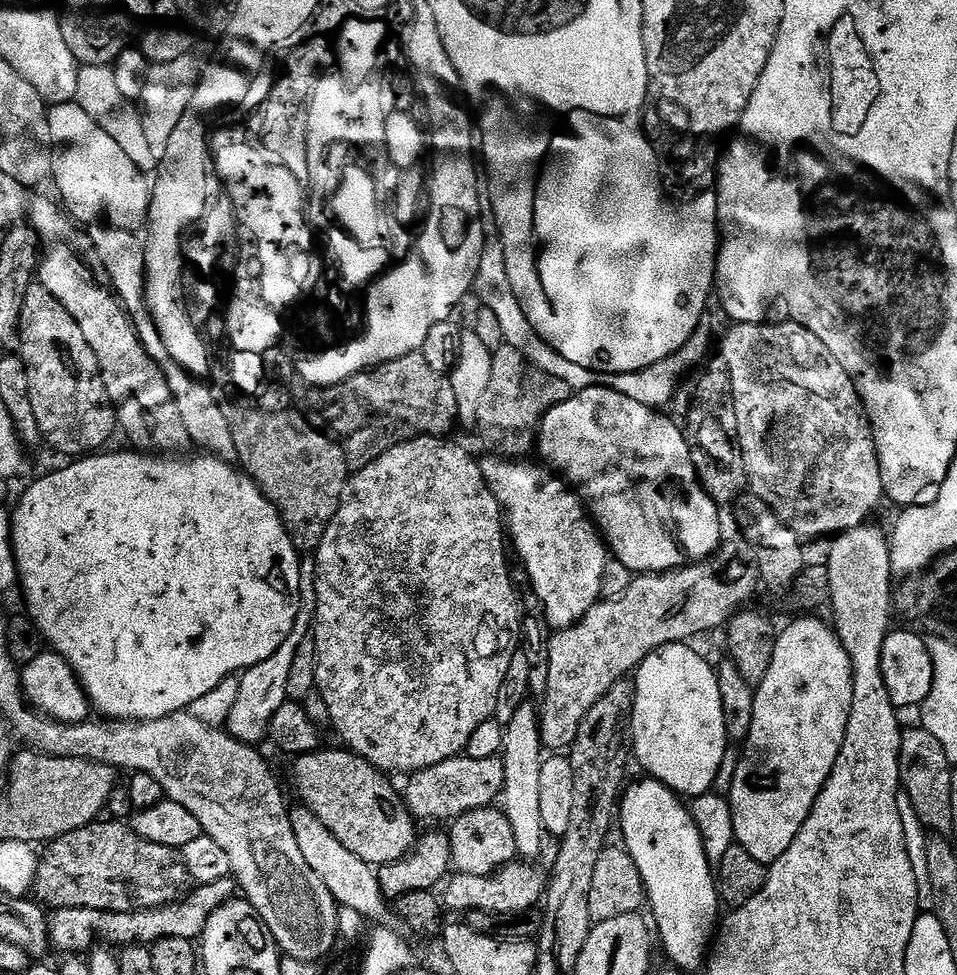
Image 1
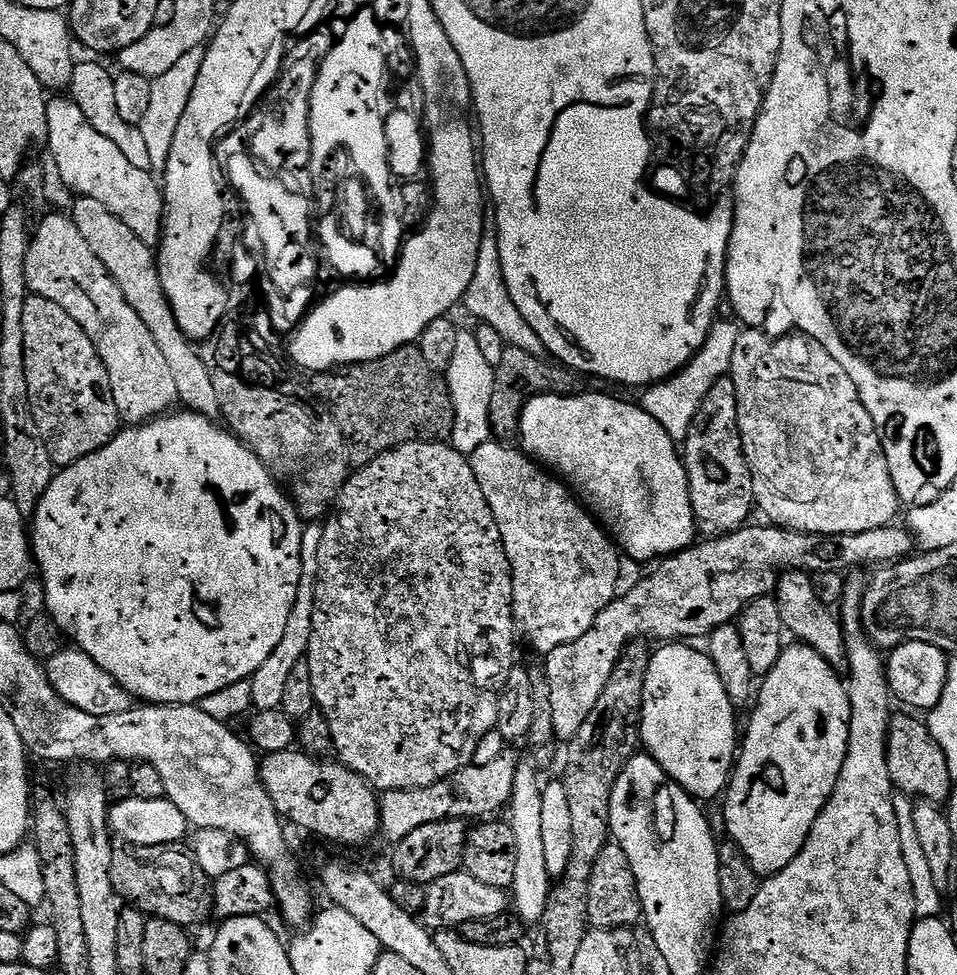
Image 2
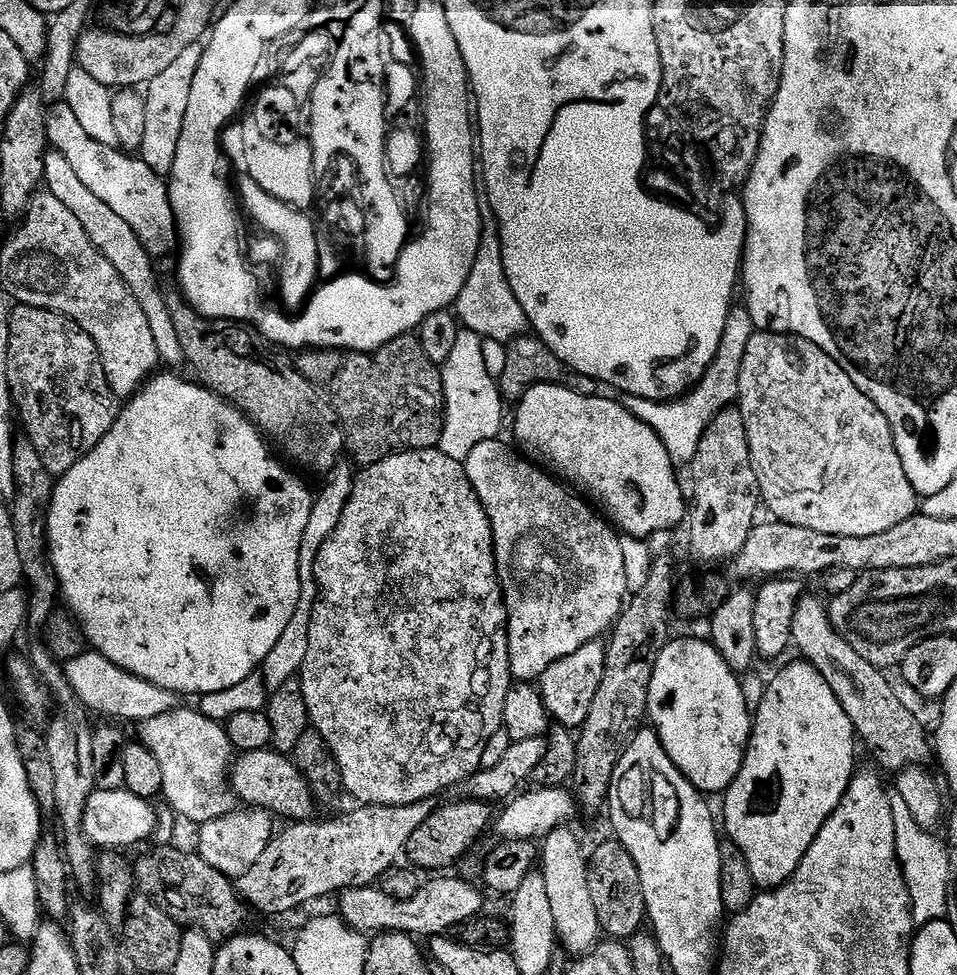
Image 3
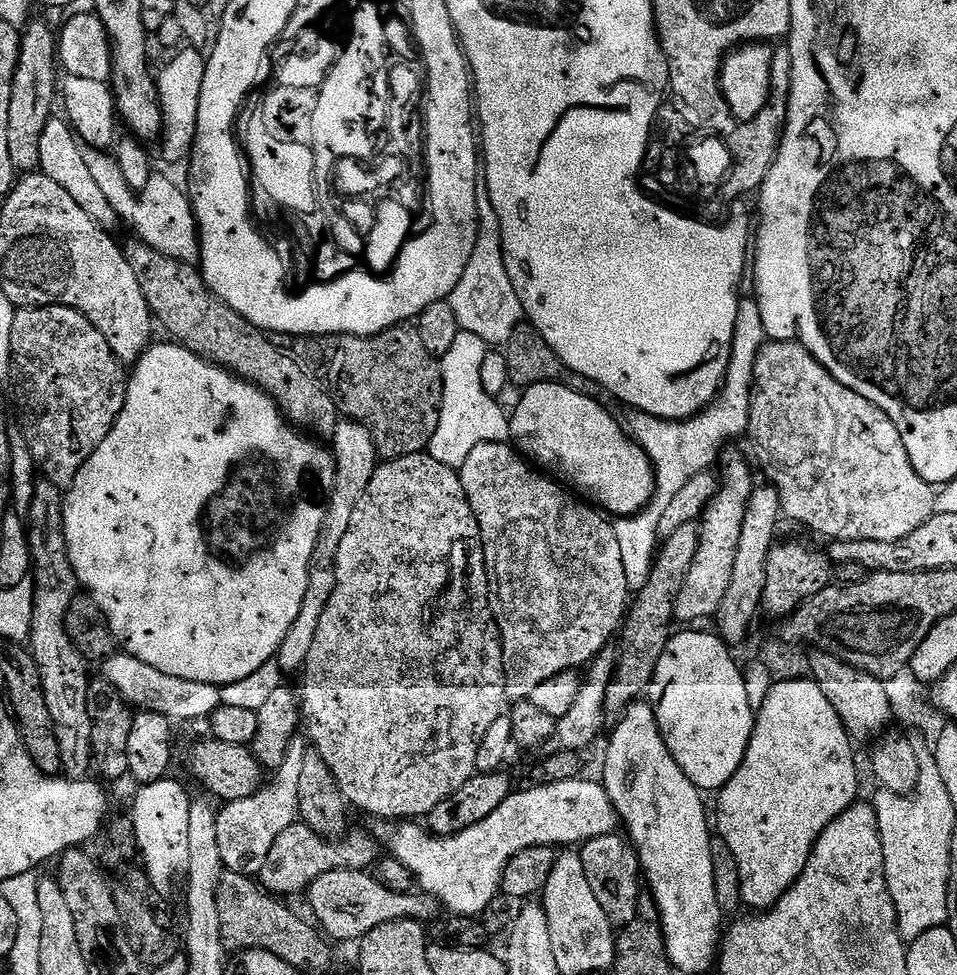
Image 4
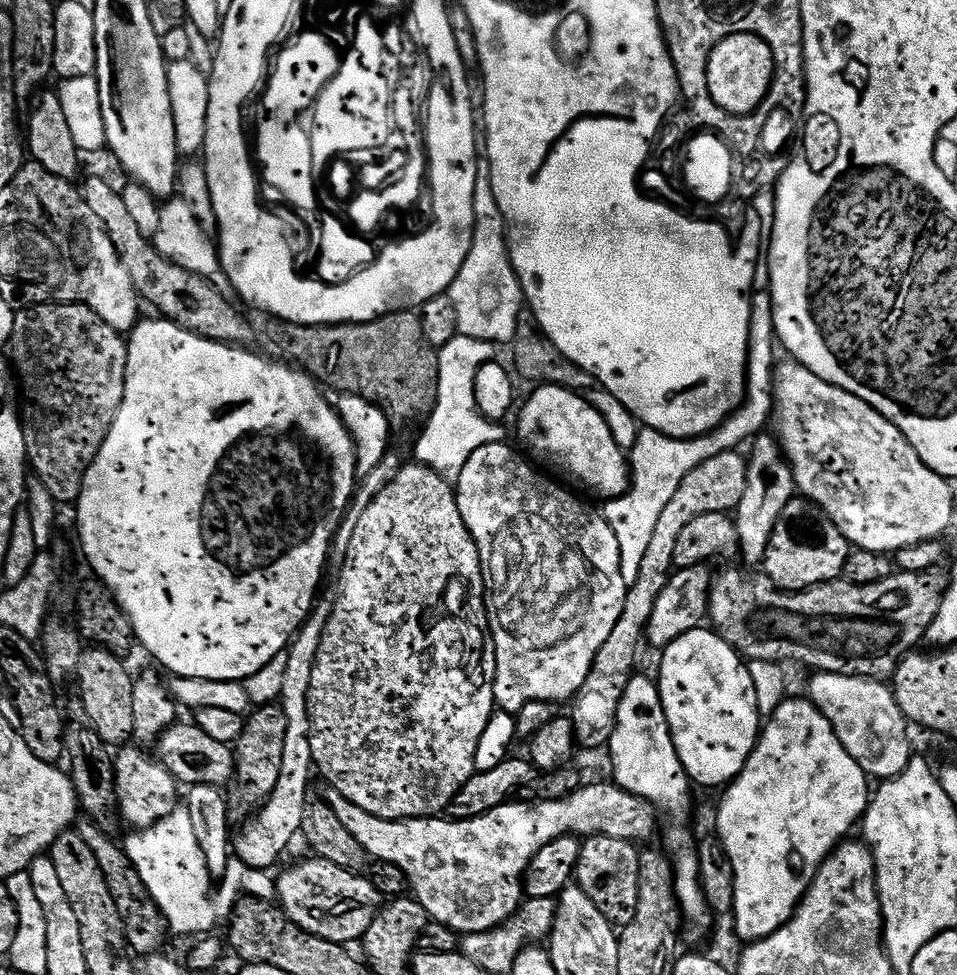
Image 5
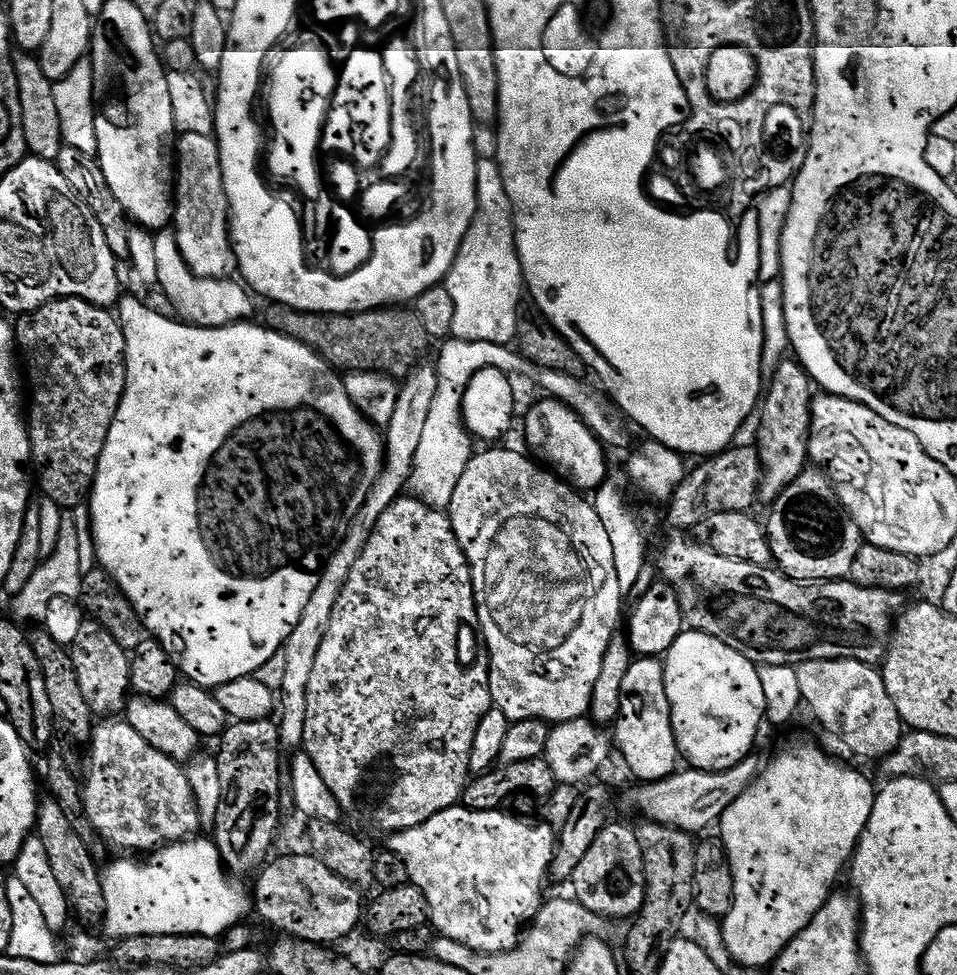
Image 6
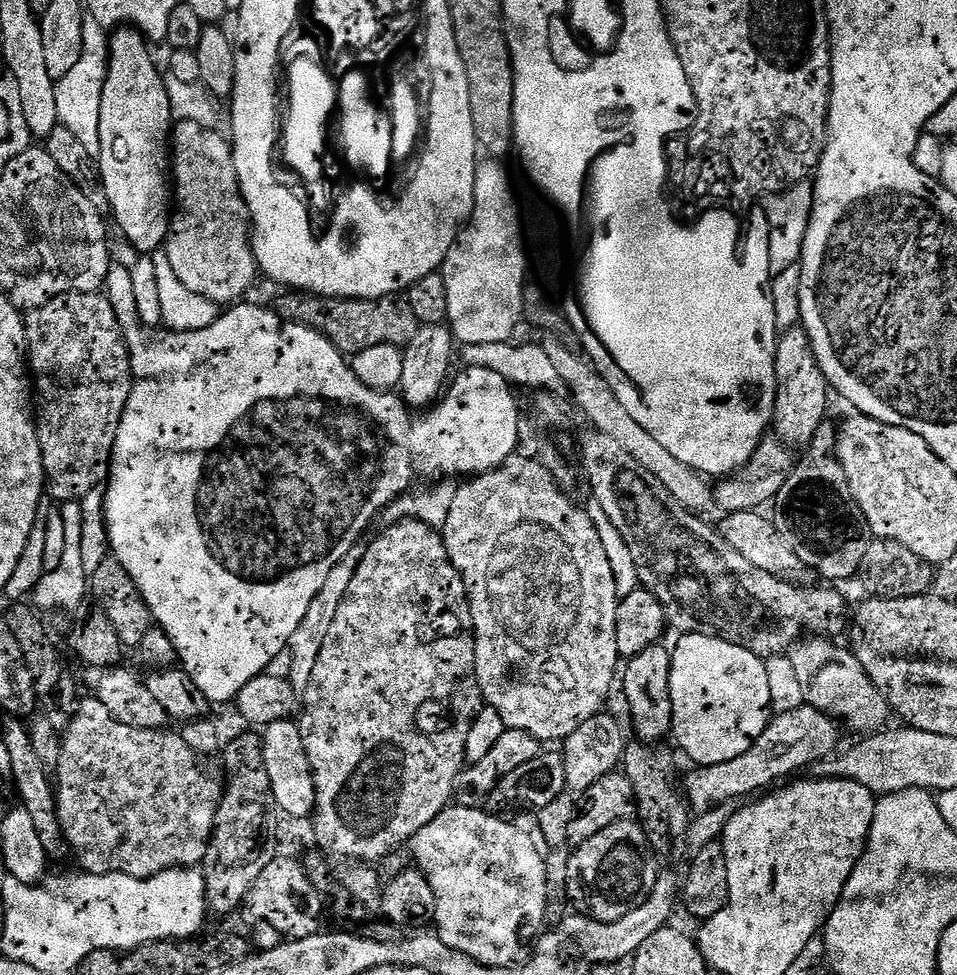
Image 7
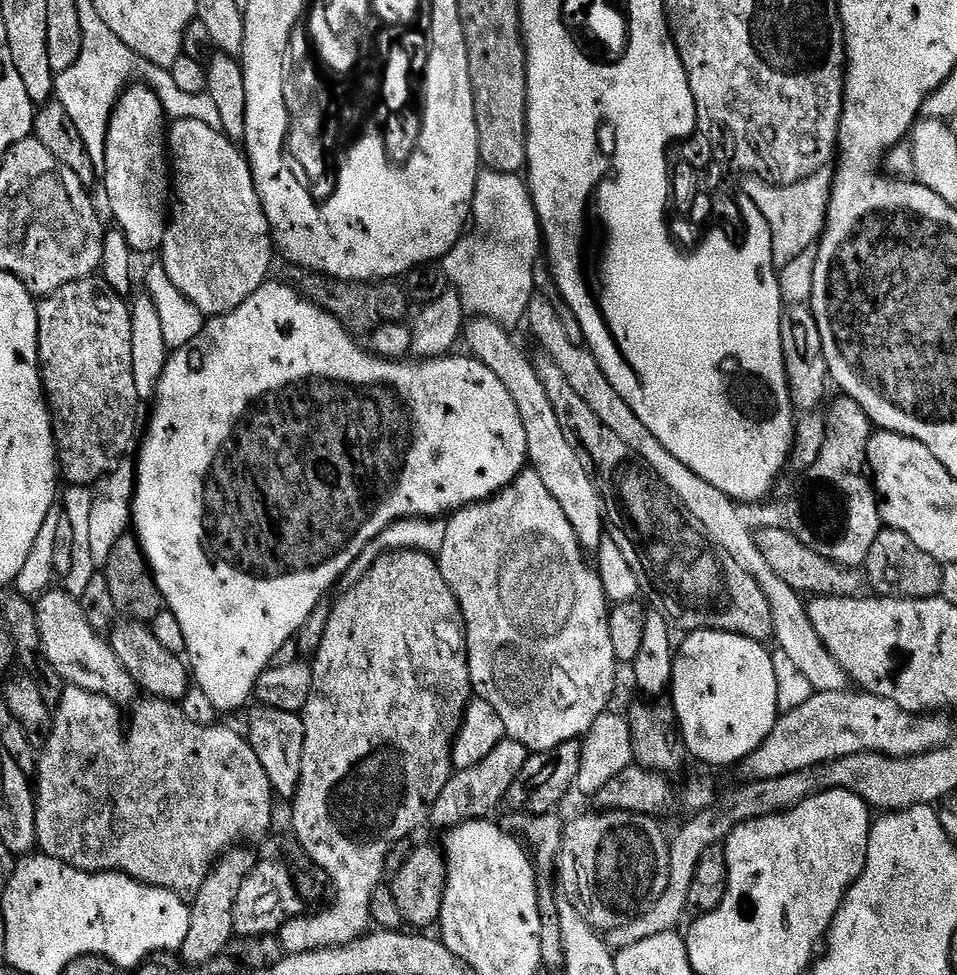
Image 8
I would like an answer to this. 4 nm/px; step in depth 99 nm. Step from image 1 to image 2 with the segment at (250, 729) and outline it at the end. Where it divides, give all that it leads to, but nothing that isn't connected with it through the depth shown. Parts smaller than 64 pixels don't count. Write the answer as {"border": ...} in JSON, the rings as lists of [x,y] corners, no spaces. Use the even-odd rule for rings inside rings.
{"border":[[[312,522],[307,525],[302,534],[302,574],[298,586],[298,598],[294,610],[290,614],[290,622],[286,622],[286,634],[282,634],[282,642],[274,646],[274,654],[262,662],[258,671],[250,677],[252,682],[252,706],[256,712],[265,712],[280,708],[282,694],[286,691],[286,681],[290,678],[290,670],[298,666],[308,655],[310,638],[314,630],[314,610],[316,609],[316,585],[320,578],[318,566],[318,549],[322,547],[324,524]]]}

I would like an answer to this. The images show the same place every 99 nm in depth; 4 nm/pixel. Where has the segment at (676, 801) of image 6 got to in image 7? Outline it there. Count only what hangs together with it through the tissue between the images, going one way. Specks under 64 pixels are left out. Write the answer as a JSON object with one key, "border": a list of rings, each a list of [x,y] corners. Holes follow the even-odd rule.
{"border":[[[809,704],[798,706],[798,710],[775,713],[769,719],[766,730],[762,730],[762,734],[756,739],[754,746],[746,750],[746,754],[738,754],[738,758],[730,758],[730,762],[693,767],[693,772],[685,780],[683,777],[682,792],[689,809],[699,814],[723,804],[740,802],[803,773],[800,772],[803,768],[811,769],[837,751],[836,743],[840,740],[840,731],[841,725],[828,713]]]}

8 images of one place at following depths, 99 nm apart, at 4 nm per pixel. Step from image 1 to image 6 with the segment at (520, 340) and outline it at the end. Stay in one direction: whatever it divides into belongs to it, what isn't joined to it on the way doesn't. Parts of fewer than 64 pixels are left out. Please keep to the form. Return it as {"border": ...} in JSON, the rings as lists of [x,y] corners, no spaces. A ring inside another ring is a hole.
{"border":[[[477,159],[474,222],[448,271],[446,287],[454,298],[455,339],[507,345],[515,341],[522,316],[520,295],[525,295],[526,285],[516,249],[516,216],[495,159]]]}

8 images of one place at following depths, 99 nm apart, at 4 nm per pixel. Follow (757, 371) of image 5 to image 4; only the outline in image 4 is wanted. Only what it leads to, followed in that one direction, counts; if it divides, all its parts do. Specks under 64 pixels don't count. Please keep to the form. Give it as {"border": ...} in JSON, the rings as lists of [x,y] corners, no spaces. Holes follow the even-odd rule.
{"border":[[[754,298],[741,299],[738,306],[738,322],[734,324],[728,376],[724,379],[724,387],[715,400],[704,411],[691,416],[688,420],[663,420],[645,412],[631,413],[632,417],[629,418],[627,427],[636,443],[652,459],[652,467],[656,470],[656,493],[641,512],[635,516],[621,516],[614,524],[618,534],[618,546],[622,549],[622,566],[626,569],[629,593],[638,593],[642,586],[646,586],[648,575],[656,563],[658,545],[662,540],[662,513],[666,511],[666,506],[670,506],[674,494],[678,494],[678,490],[682,490],[682,486],[686,486],[690,478],[709,471],[717,463],[718,454],[723,453],[731,445],[728,444],[731,440],[738,439],[740,435],[743,437],[747,433],[756,383],[754,366],[765,342],[762,310],[758,302]]]}

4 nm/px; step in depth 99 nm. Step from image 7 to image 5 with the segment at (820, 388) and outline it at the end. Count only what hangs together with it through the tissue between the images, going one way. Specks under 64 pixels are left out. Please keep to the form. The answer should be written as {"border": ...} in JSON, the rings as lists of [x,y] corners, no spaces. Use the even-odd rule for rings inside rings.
{"border":[[[761,434],[751,441],[752,456],[747,457],[748,473],[746,474],[746,491],[742,494],[742,502],[734,509],[736,529],[740,535],[739,555],[744,556],[745,565],[763,565],[764,555],[770,546],[770,538],[774,534],[774,526],[778,518],[782,518],[782,510],[797,495],[796,483],[792,477],[792,468],[788,459],[780,449],[779,443],[772,434]]]}

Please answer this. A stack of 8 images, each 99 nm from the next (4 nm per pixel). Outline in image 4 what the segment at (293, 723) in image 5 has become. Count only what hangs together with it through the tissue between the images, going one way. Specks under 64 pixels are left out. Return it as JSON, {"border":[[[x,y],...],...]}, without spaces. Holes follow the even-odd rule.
{"border":[[[298,738],[292,744],[292,748],[286,754],[286,762],[275,773],[276,781],[269,783],[263,790],[254,793],[250,798],[227,801],[219,809],[218,842],[221,846],[222,862],[229,872],[237,872],[243,876],[255,877],[262,870],[266,858],[270,858],[270,850],[274,850],[274,842],[290,830],[290,826],[297,823],[300,814],[300,803],[298,802],[298,777],[302,774],[302,758],[306,751],[303,739]]]}

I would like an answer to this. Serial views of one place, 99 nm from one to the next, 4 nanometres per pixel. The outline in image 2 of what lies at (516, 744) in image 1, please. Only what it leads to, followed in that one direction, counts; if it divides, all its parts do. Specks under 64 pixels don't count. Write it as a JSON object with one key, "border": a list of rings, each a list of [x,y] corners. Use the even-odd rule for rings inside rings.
{"border":[[[521,759],[518,774],[514,774],[514,794],[506,809],[518,845],[518,859],[514,869],[514,882],[510,889],[510,904],[521,921],[528,926],[539,925],[546,914],[548,900],[552,896],[554,878],[546,870],[546,853],[542,838],[542,787],[541,773],[531,759]]]}

